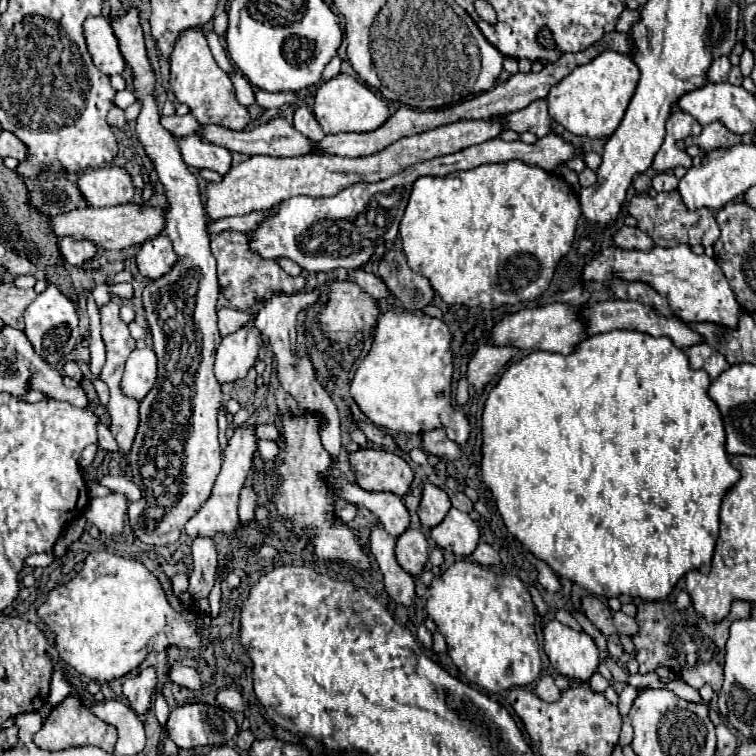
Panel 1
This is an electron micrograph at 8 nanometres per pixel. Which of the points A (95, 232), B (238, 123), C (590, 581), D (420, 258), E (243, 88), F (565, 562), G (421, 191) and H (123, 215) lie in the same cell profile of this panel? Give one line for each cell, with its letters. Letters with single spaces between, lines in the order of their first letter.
A H
B
C F
D G
E

